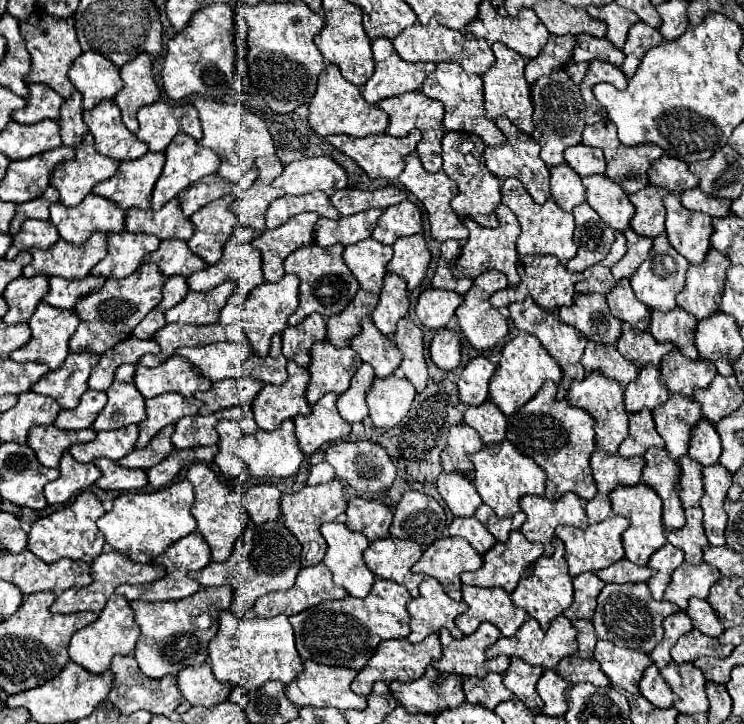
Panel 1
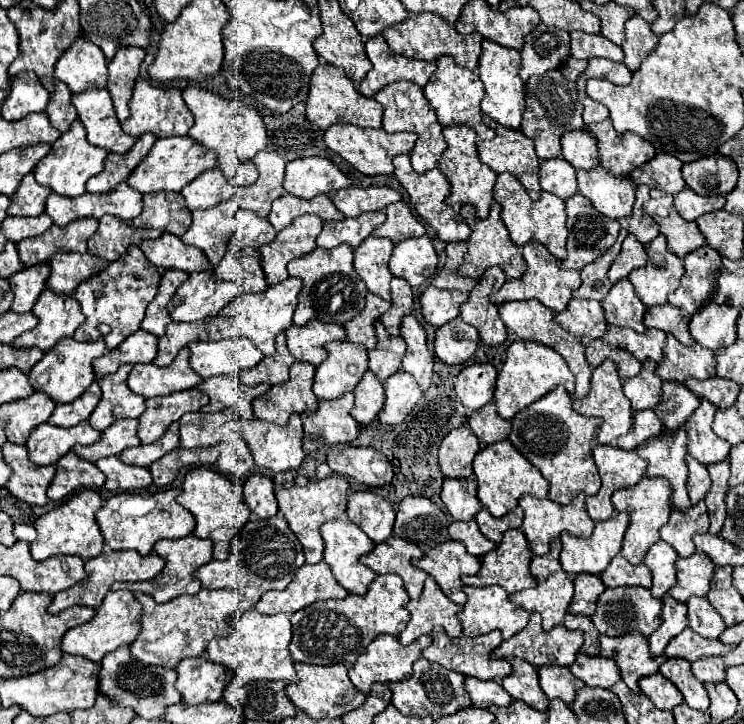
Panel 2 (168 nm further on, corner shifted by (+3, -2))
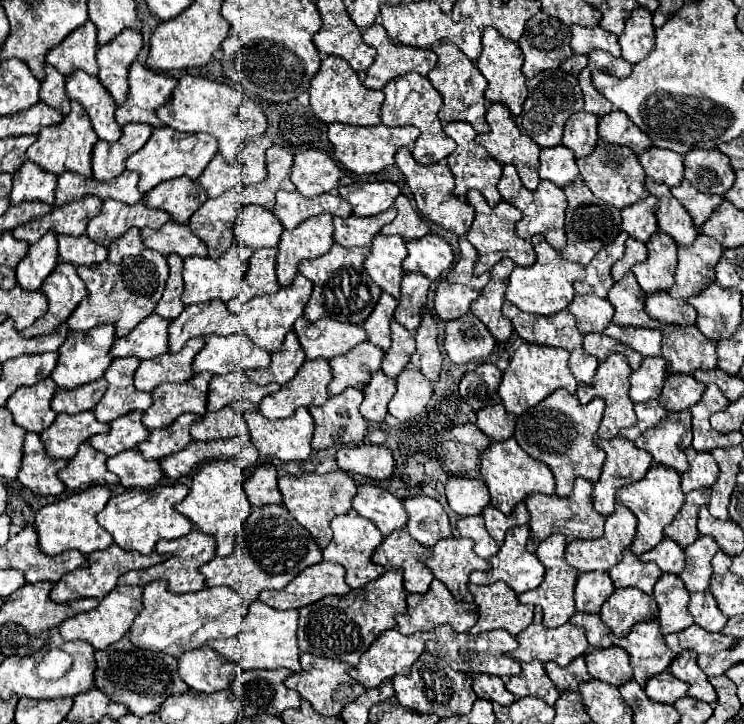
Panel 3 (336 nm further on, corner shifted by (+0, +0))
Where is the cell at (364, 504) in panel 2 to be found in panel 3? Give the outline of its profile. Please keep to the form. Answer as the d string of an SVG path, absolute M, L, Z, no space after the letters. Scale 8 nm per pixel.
M373 484L359 486L353 498L353 508L359 516L373 520L383 536L393 530L401 530L407 524L407 512L403 508L403 502L391 492Z

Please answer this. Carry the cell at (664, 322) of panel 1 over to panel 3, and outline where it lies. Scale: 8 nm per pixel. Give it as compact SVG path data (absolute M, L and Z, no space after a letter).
M655 292L655 296L645 296L645 312L659 320L661 324L695 324L697 312L685 300L675 300L667 292Z

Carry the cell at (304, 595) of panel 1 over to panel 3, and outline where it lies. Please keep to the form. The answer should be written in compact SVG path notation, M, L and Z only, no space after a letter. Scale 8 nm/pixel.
M319 562L305 568L293 582L281 590L263 590L259 600L271 608L303 608L313 604L327 594L347 594L351 588L345 582L345 568L333 562Z

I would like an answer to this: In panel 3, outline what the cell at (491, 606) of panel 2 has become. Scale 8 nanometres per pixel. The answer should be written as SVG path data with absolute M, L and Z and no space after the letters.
M495 582L489 586L469 584L469 592L479 606L477 622L469 630L469 634L473 636L497 628L503 628L511 636L517 636L533 620L533 606L521 604L517 594L505 582Z

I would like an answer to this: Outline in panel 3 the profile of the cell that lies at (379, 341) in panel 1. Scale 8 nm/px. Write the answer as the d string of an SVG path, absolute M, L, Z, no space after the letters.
M395 320L391 322L391 336L393 336L393 344L383 356L381 370L389 378L397 378L403 372L403 368L407 366L411 354L415 352L415 338L413 338L413 332L405 330Z

